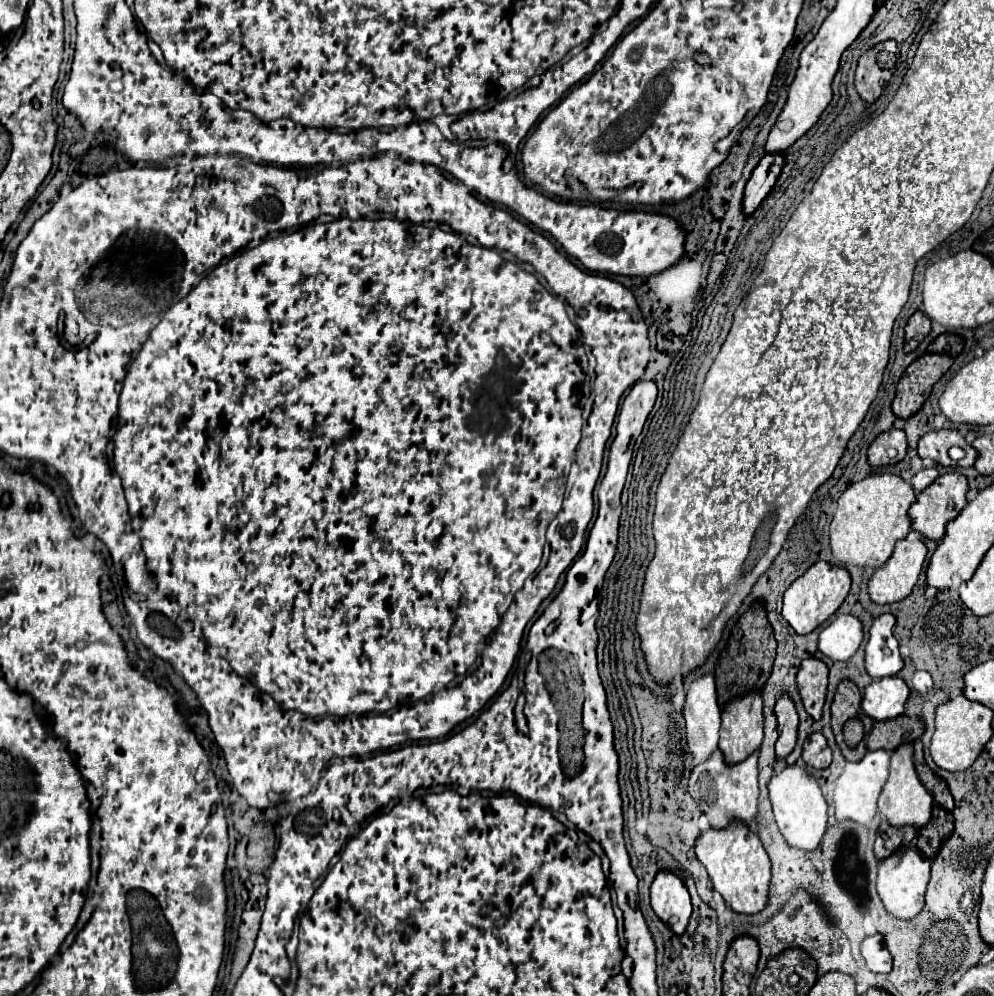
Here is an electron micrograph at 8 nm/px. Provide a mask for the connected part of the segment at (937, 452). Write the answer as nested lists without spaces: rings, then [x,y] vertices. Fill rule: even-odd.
[[[942,429],[942,431],[930,431],[926,433],[920,441],[918,441],[918,455],[924,459],[924,457],[930,457],[932,461],[936,461],[938,465],[944,465],[944,467],[972,467],[974,461],[978,459],[978,453],[974,451],[974,447],[970,447],[962,433],[956,431],[956,429]],[[952,445],[958,445],[966,451],[966,457],[962,461],[952,461],[948,457],[948,449]]]

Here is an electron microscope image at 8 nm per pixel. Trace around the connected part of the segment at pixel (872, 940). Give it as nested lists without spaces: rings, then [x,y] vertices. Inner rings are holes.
[[[880,933],[870,935],[862,941],[862,957],[870,971],[874,973],[890,973],[892,971],[892,955],[884,947],[884,939]]]

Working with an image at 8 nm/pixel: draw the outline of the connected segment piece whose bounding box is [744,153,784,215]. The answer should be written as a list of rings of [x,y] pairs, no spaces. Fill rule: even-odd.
[[[774,153],[774,155],[764,155],[756,169],[752,171],[752,177],[746,183],[744,189],[744,213],[750,215],[760,201],[770,193],[774,187],[780,171],[784,167],[784,153]]]

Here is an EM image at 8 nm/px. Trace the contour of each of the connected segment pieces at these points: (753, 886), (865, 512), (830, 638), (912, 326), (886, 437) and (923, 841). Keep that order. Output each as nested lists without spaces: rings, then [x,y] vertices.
[[[730,823],[726,829],[710,829],[696,841],[696,857],[706,867],[714,889],[724,897],[726,905],[744,915],[760,913],[768,903],[770,859],[754,831],[744,823]]]
[[[892,473],[868,475],[866,479],[852,483],[838,499],[838,509],[830,523],[830,549],[840,565],[858,565],[858,567],[882,567],[896,541],[904,539],[910,531],[908,507],[914,503],[916,495],[910,483],[902,481]]]
[[[838,615],[818,637],[818,649],[832,661],[848,661],[862,643],[862,623],[852,615]]]
[[[916,311],[916,313],[910,317],[908,325],[906,325],[904,351],[906,351],[906,353],[914,351],[928,333],[930,333],[930,319],[928,319],[922,311]]]
[[[890,429],[874,439],[874,443],[868,449],[868,463],[872,467],[882,467],[882,465],[894,465],[904,459],[908,451],[906,435],[904,431]]]
[[[938,803],[932,805],[932,819],[926,823],[926,827],[920,827],[916,831],[916,847],[922,855],[932,859],[940,845],[948,839],[950,831],[954,831],[954,819],[952,813],[944,807],[938,807]]]

